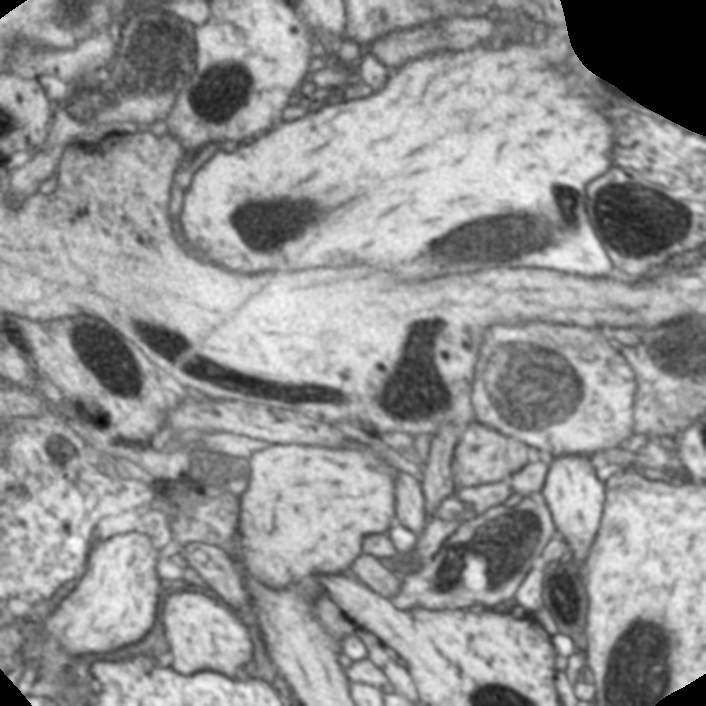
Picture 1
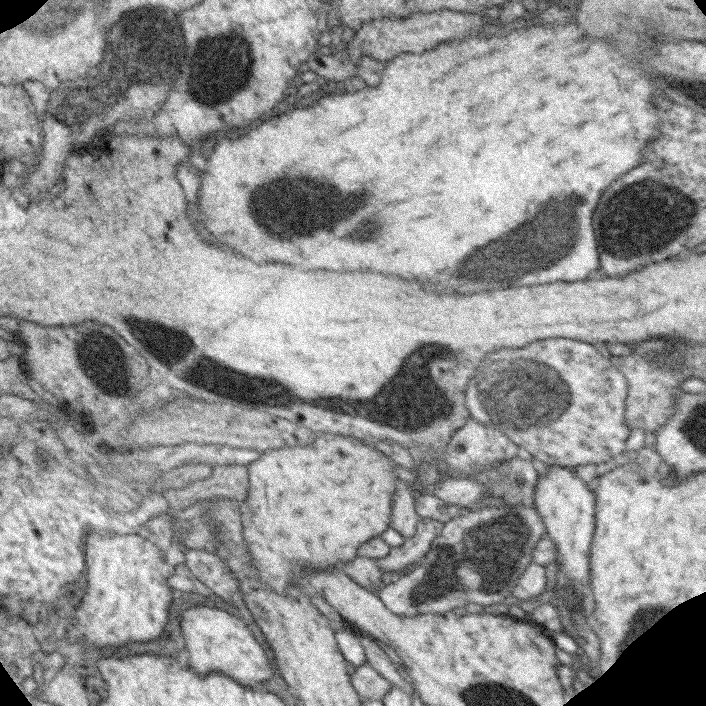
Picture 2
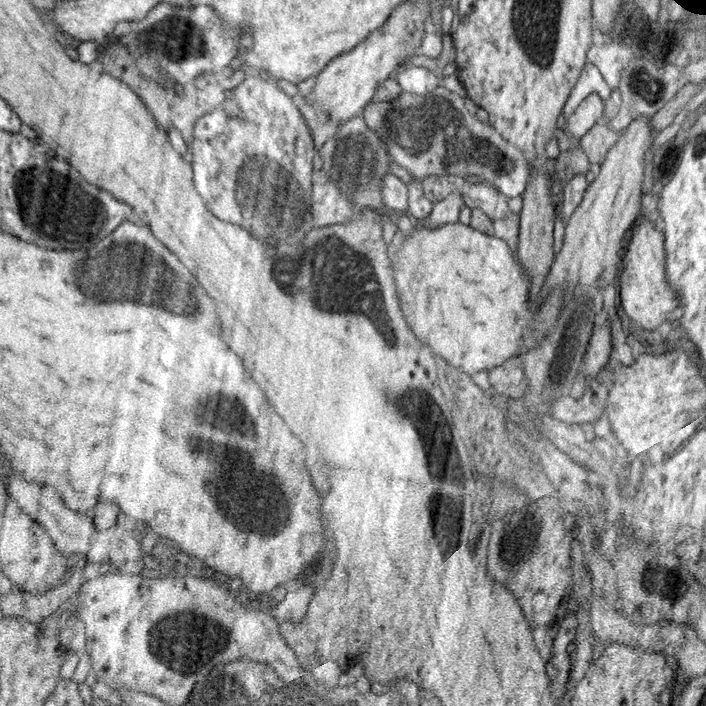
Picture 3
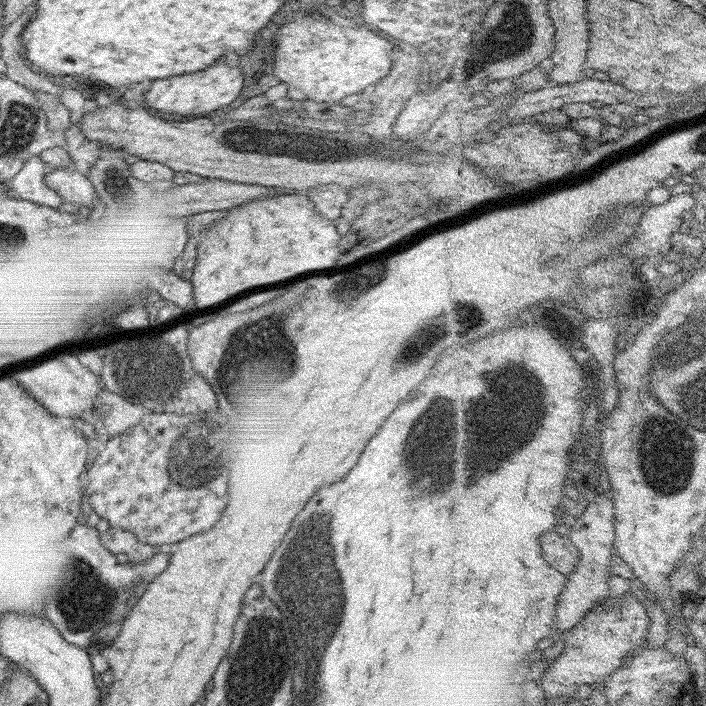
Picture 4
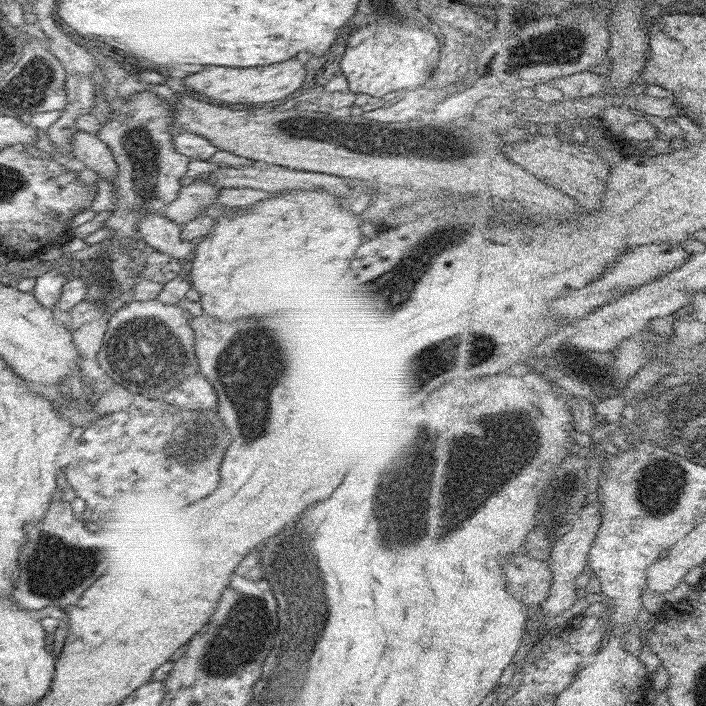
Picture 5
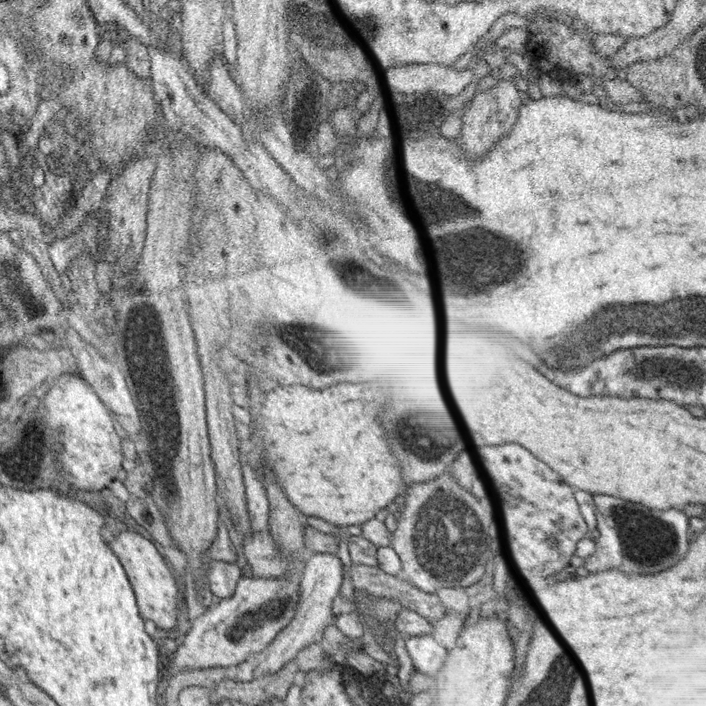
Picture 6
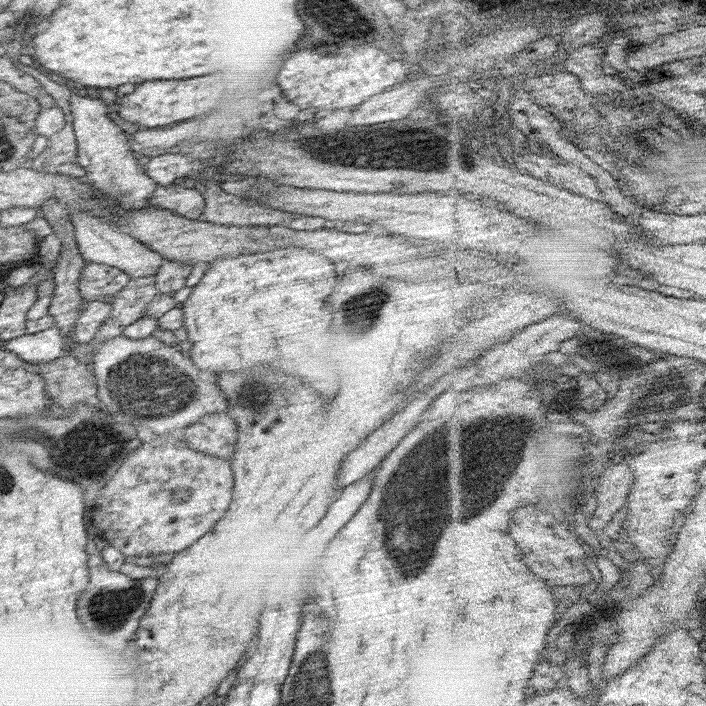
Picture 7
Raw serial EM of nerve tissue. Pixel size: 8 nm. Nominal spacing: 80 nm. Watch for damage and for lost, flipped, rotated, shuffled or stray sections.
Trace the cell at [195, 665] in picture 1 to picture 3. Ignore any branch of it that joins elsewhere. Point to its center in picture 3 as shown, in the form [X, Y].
[645, 296]

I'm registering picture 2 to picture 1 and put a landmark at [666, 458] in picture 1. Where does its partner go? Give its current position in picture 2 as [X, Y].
[654, 462]

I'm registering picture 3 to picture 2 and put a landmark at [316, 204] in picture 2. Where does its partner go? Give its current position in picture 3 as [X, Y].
[244, 479]

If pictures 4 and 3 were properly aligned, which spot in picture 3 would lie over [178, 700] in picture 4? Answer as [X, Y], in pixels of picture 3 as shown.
[41, 119]

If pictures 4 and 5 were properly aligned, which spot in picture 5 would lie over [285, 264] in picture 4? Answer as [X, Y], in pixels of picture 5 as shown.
[300, 242]

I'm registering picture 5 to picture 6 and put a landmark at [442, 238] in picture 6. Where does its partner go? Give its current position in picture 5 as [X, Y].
[427, 502]

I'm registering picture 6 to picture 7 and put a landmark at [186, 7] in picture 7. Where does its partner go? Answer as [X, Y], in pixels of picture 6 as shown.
[59, 593]

